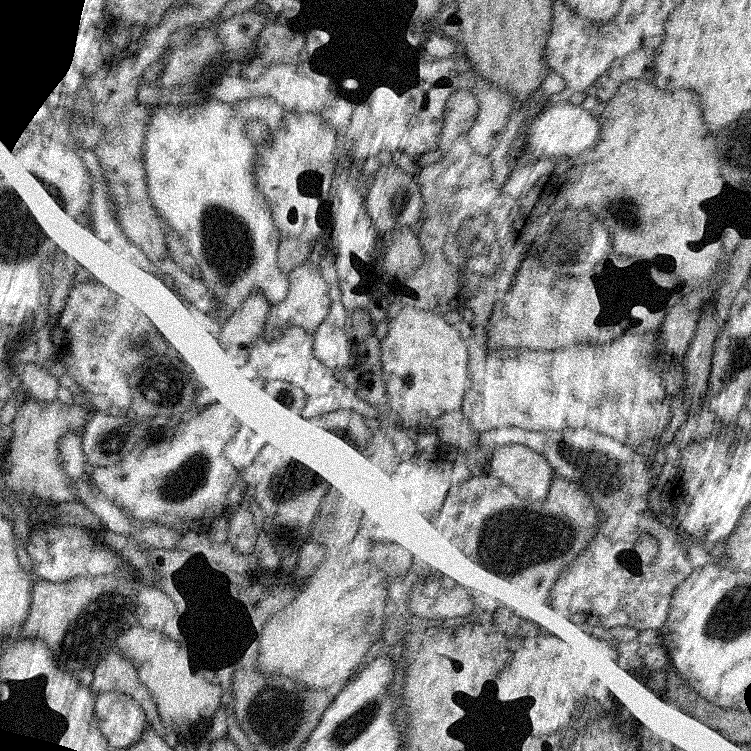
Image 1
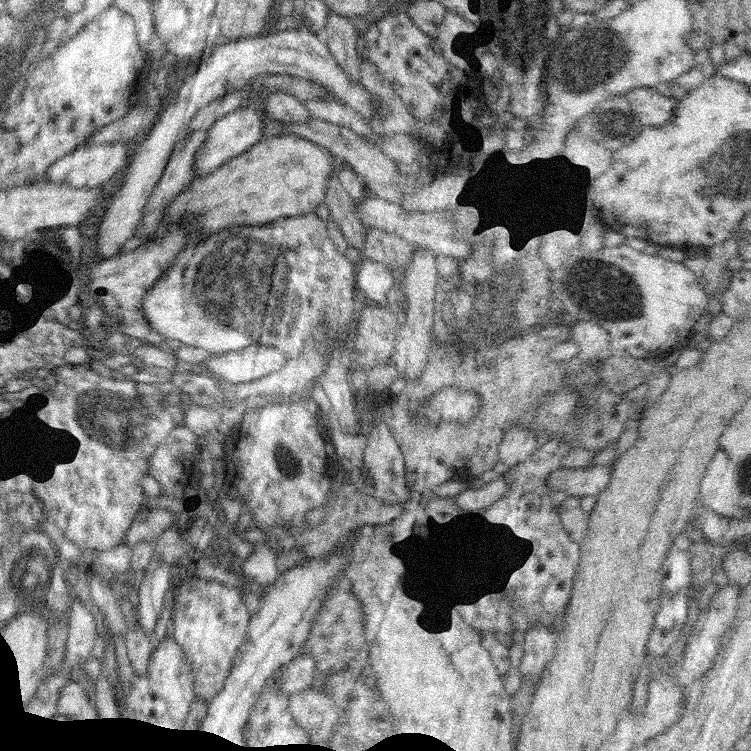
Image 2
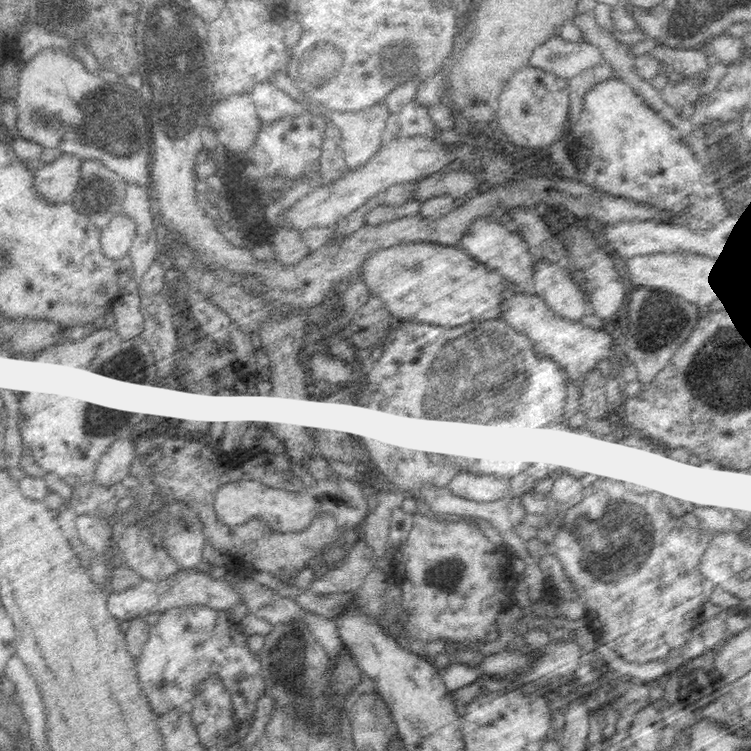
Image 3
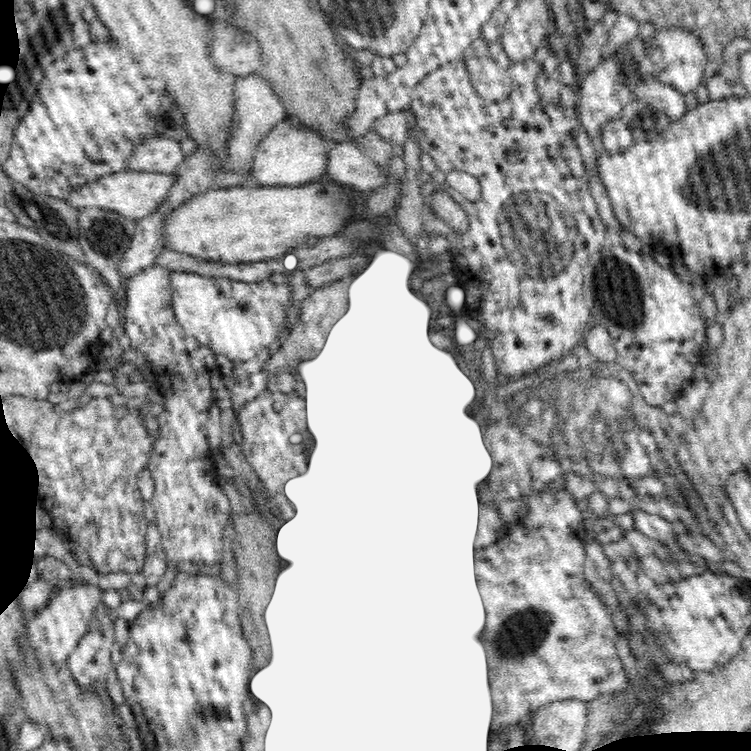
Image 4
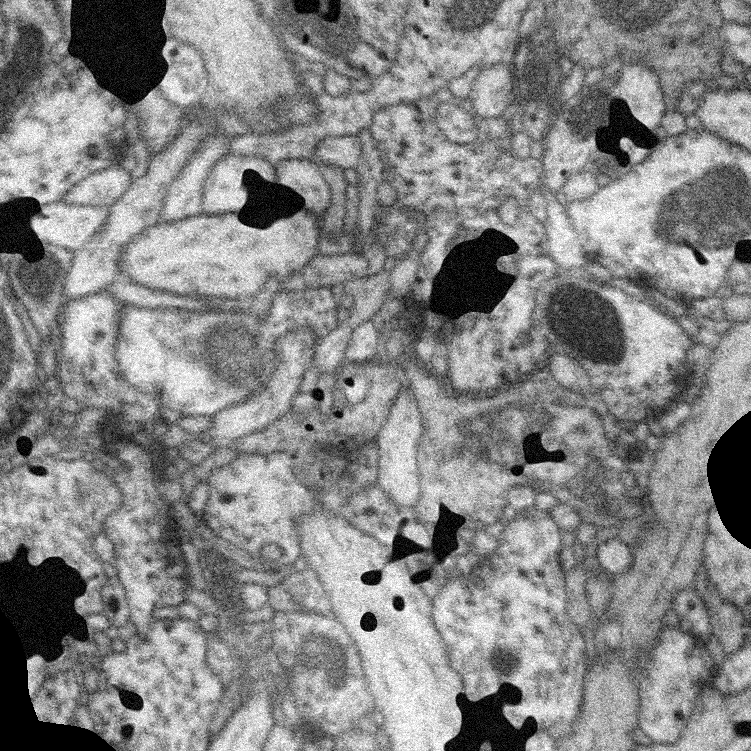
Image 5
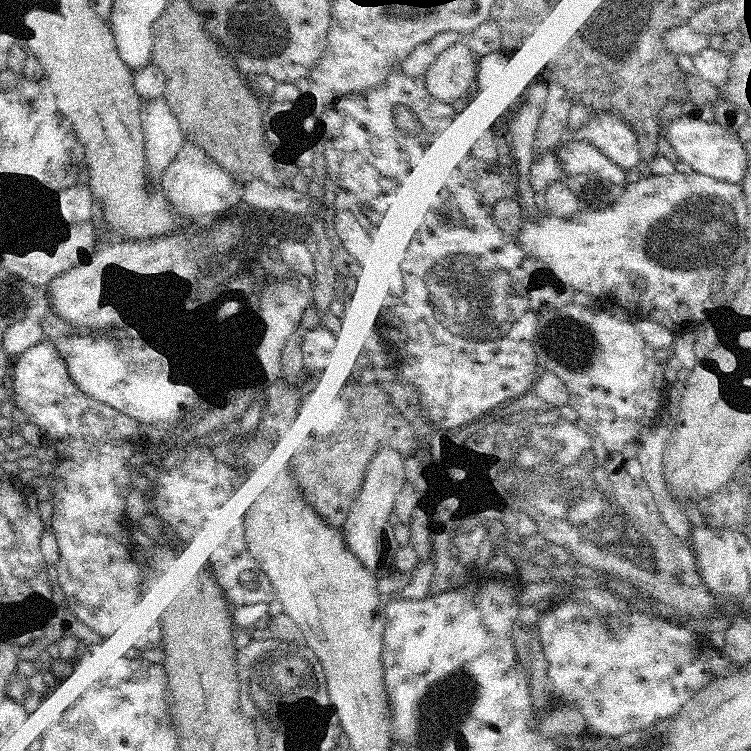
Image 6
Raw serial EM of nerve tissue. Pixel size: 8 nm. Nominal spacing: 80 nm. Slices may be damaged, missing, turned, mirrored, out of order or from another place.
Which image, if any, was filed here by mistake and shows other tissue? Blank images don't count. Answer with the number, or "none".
1

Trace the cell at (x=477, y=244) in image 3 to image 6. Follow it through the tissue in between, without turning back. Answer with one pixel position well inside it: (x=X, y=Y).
(x=192, y=176)

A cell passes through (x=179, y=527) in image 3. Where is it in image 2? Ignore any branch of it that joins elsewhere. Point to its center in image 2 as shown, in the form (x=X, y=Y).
(x=517, y=447)

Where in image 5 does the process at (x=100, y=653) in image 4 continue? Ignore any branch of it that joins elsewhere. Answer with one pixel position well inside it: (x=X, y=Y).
(x=49, y=716)

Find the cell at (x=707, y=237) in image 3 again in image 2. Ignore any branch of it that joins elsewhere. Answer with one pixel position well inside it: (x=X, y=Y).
(x=91, y=164)

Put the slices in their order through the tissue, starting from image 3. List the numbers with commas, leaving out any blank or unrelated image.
3, 2, 5, 4, 6

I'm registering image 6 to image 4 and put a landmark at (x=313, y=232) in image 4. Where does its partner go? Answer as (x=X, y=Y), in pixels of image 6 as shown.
(x=231, y=265)

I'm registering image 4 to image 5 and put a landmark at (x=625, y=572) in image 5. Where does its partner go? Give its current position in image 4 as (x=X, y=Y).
(x=653, y=533)

